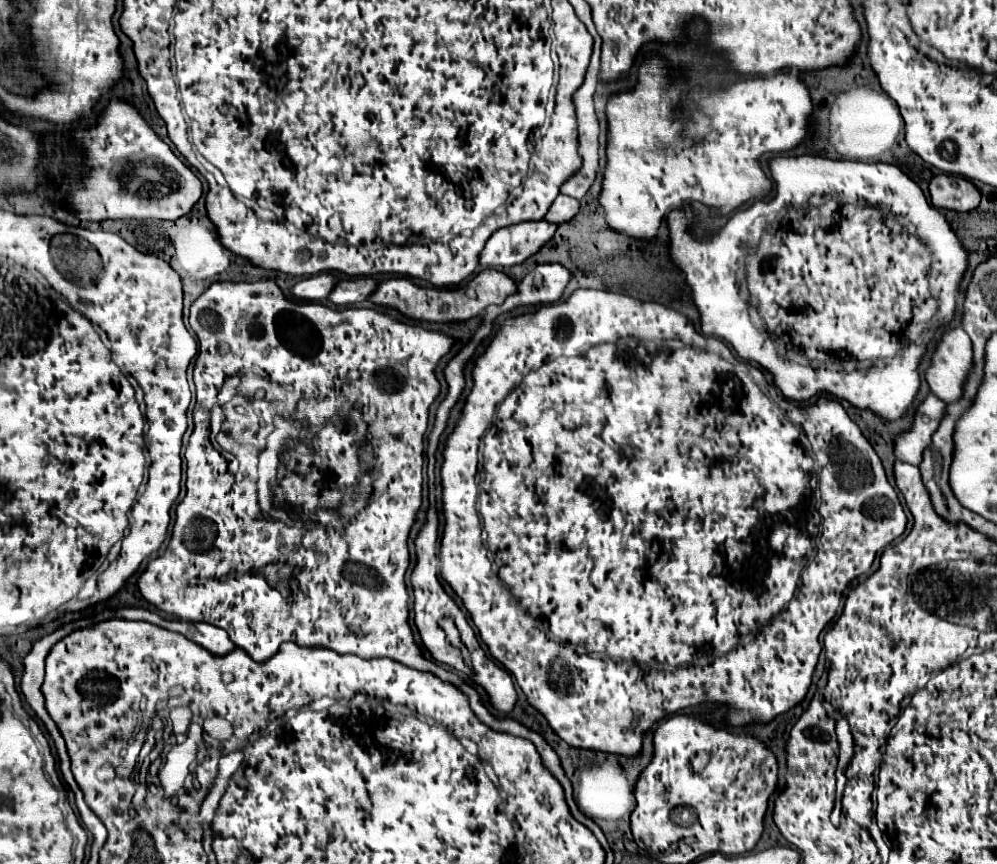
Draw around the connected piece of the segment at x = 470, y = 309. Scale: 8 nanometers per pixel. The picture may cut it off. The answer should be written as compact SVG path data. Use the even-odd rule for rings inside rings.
M483 269L473 279L459 287L449 289L437 289L437 287L419 287L413 285L409 279L403 277L389 277L379 283L379 289L371 295L369 301L381 305L381 307L393 307L401 315L415 319L415 321L427 321L427 323L449 323L449 321L467 321L471 317L477 317L483 313L489 305L501 305L509 293L515 293L515 283L501 271L495 269Z

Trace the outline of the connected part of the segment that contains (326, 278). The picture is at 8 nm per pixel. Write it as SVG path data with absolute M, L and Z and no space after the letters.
M329 273L307 277L307 279L301 279L299 283L293 285L291 297L297 299L297 301L323 303L327 299L327 295L331 293L331 289L335 287L335 283L337 283L337 279Z

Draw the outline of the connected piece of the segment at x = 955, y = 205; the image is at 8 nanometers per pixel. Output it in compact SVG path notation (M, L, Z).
M935 175L929 183L929 195L931 203L937 209L949 209L949 211L973 211L979 207L981 193L979 189L961 175Z

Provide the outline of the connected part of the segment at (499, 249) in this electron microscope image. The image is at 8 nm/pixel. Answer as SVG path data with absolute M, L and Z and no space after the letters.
M539 219L519 225L509 225L495 231L483 253L479 255L481 267L511 267L519 265L531 255L535 255L555 233L555 225Z

